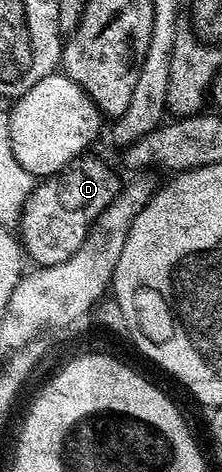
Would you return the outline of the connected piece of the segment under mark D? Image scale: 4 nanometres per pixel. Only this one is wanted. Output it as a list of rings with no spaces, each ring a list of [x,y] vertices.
[[[85,154],[75,162],[68,165],[63,172],[56,173],[55,176],[45,176],[33,188],[28,200],[24,203],[24,212],[20,215],[20,223],[18,225],[18,239],[23,249],[23,253],[34,262],[33,265],[39,267],[50,267],[58,265],[79,250],[88,229],[95,222],[100,214],[119,194],[122,187],[115,174],[107,168],[100,160],[95,160],[92,154]]]

